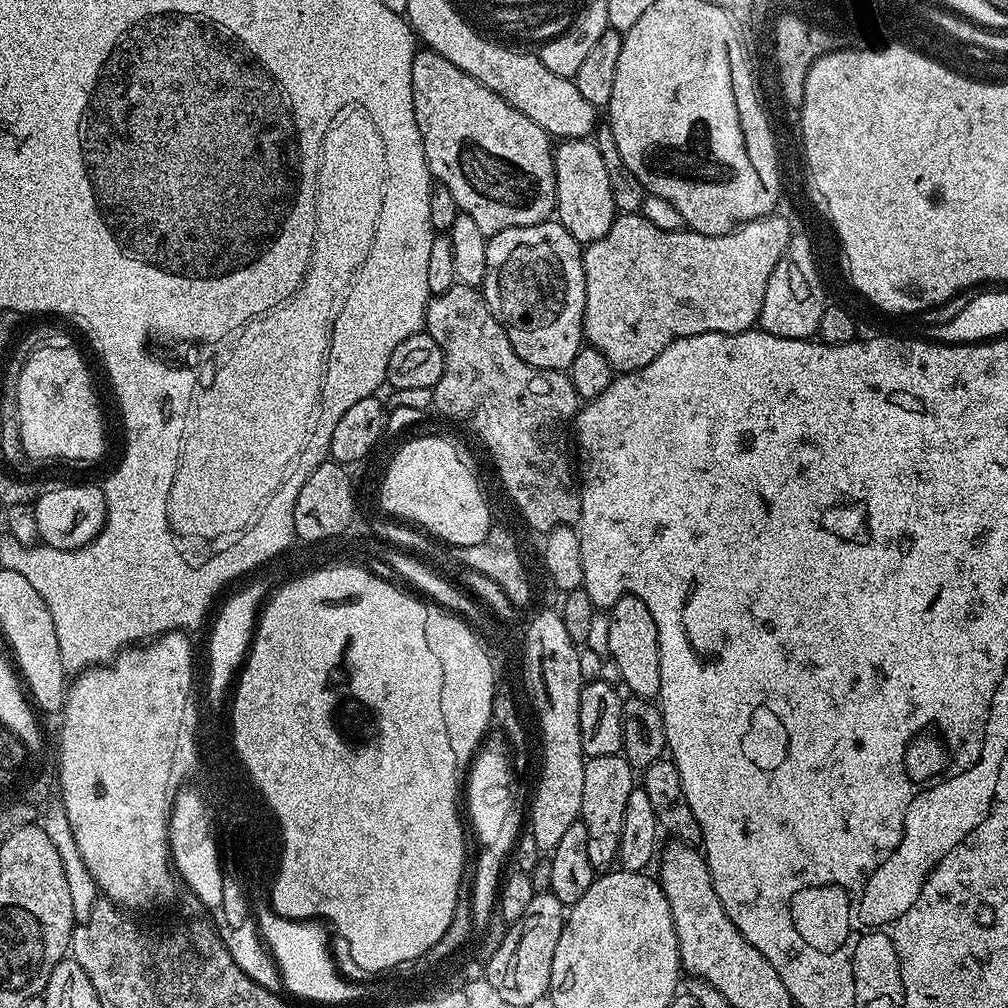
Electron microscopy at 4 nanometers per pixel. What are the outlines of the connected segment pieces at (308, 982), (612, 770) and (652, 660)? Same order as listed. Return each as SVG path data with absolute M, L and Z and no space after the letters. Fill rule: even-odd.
M274 916L268 920L268 928L272 928L272 932L268 932L268 936L272 936L268 948L280 968L283 987L304 1000L317 1000L320 1004L348 1004L351 1000L362 999L368 992L367 986L343 980L336 969L336 960L328 945L329 929L323 923L314 921L307 921L303 926L296 927L296 924L285 923Z
M623 755L606 758L587 757L582 774L582 810L580 820L588 831L590 862L593 869L608 870L617 863L616 855L622 838L622 818L626 815L626 801L634 787L634 769Z
M623 596L610 605L610 612L612 612L612 621L608 624L607 655L614 662L618 662L623 687L628 687L627 691L634 696L659 697L660 683L662 682L662 674L660 673L660 639L658 638L658 630L654 626L654 618L650 614L650 610L646 610L646 602L642 602L637 596Z

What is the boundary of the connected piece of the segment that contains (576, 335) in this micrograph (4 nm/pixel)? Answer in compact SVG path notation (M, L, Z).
M545 222L502 230L488 237L486 246L486 274L482 285L484 300L490 314L498 318L510 346L530 366L567 370L574 362L574 354L585 343L584 311L586 310L586 274L582 245L559 222Z

